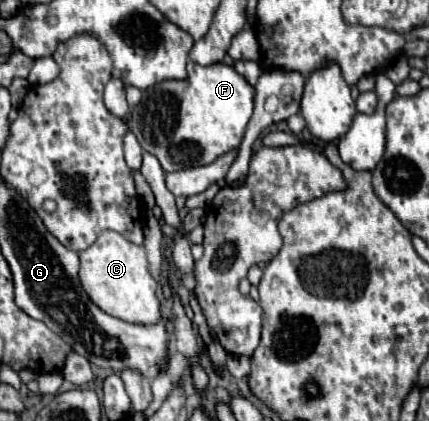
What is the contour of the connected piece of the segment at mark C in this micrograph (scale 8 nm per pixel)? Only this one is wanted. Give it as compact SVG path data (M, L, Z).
M106 230L104 234L100 234L100 238L88 250L80 252L80 282L86 290L86 294L90 296L90 300L110 316L116 316L126 322L138 322L138 324L154 324L160 320L160 302L156 298L158 284L150 274L146 250L142 246L132 244L118 232Z

